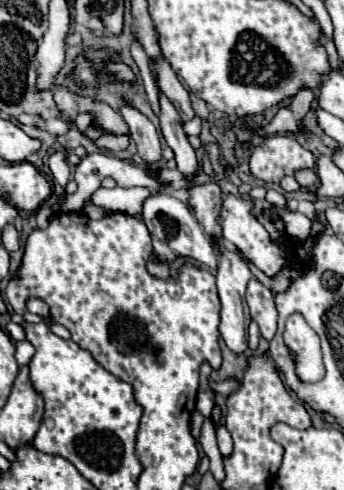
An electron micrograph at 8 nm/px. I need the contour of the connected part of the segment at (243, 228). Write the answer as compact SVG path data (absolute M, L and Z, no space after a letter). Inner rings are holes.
M225 196L223 200L223 238L233 244L245 258L249 258L261 272L265 272L269 278L273 278L283 266L285 266L285 254L283 250L269 240L269 234L265 228L255 220L253 216L253 204L241 196Z

